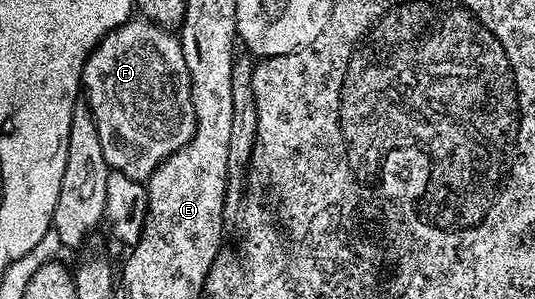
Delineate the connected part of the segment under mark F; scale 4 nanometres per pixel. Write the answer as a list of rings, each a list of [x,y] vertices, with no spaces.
[[[145,16],[131,17],[129,22],[105,34],[82,65],[81,89],[100,132],[100,148],[104,148],[104,160],[111,170],[118,170],[132,180],[145,183],[164,159],[192,140],[196,116],[188,64],[184,64],[179,35]]]

